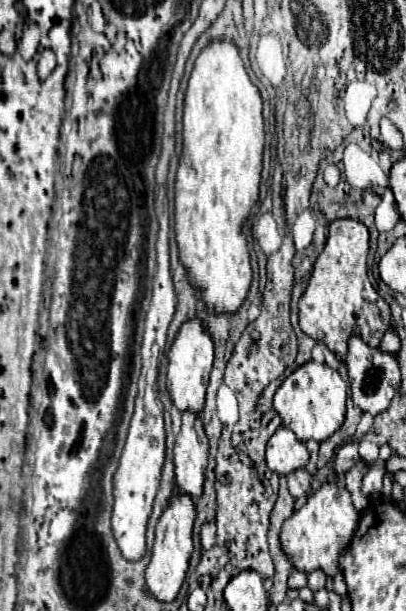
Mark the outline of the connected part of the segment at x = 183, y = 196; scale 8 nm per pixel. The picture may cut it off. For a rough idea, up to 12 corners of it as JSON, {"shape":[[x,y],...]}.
{"shape":[[240,49],[196,57],[176,241],[212,311],[252,281],[262,97]]}

